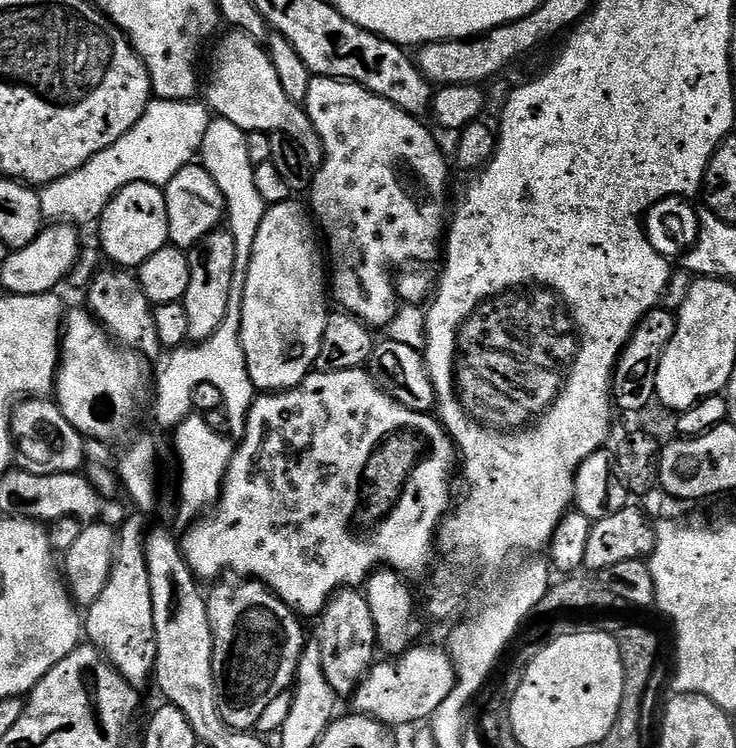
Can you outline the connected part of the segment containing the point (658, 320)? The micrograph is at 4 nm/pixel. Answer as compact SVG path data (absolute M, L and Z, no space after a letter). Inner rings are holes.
M657 306L640 319L640 325L632 332L632 337L620 352L616 368L612 371L612 394L617 409L640 412L648 403L653 403L656 395L656 375L662 354L674 338L676 316L669 309Z

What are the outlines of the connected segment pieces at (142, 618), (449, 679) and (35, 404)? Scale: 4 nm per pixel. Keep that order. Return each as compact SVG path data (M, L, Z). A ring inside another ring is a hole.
M128 520L121 528L118 528L118 535L116 537L116 550L112 558L112 569L110 570L110 578L106 582L106 586L102 590L102 594L98 594L96 599L91 606L86 609L86 619L83 621L84 630L87 639L91 641L95 647L99 648L104 653L106 659L109 660L113 666L120 671L121 678L124 679L128 684L131 684L133 688L140 690L143 689L144 683L149 683L150 677L153 675L156 667L156 635L154 634L154 602L150 598L150 570L148 569L148 563L146 562L146 528L139 524L136 520Z
M413 646L403 656L393 659L392 664L377 662L367 676L360 681L350 697L357 713L372 716L381 724L419 725L432 719L438 706L455 688L456 670L449 653L443 647L420 648ZM420 720L420 721L419 721Z
M25 398L12 409L12 435L15 437L19 459L24 459L23 471L34 474L70 474L80 472L85 467L84 459L88 456L88 448L84 433L80 432L62 414L59 404L48 398Z

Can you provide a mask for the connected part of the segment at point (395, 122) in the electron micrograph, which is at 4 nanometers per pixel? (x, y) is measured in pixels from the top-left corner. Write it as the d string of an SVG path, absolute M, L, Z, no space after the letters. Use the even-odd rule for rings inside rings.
M313 76L312 81L310 82L310 90L306 94L306 98L303 102L303 107L306 109L308 113L308 117L310 118L310 122L314 126L314 130L318 130L318 138L322 142L322 146L324 147L324 161L320 163L319 168L315 169L314 175L312 177L312 186L310 189L310 197L312 196L312 204L310 203L310 212L314 217L315 223L318 225L319 231L322 233L323 239L326 241L326 264L330 269L330 296L333 301L336 300L341 309L343 311L349 312L355 320L360 320L362 323L367 324L369 328L373 330L383 329L386 325L389 324L392 319L396 317L396 309L398 307L398 297L396 295L396 282L394 279L394 271L392 272L392 267L395 264L400 264L399 266L408 266L415 262L420 266L428 266L428 263L431 260L439 261L442 256L442 245L446 240L446 225L450 220L450 200L448 204L448 160L444 157L444 152L442 149L436 145L436 140L434 137L428 133L428 128L424 125L424 122L421 122L417 117L411 116L410 114L406 114L402 111L398 106L394 106L394 102L390 102L386 98L382 98L378 94L374 94L370 90L366 90L361 84L353 84L350 80L335 80L334 78L330 78L329 76Z

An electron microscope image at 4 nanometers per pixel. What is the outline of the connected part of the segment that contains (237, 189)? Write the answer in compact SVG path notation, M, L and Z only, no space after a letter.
M212 118L198 153L199 163L208 171L210 178L214 178L218 190L222 190L224 195L226 228L234 238L234 278L230 278L230 303L226 305L226 318L222 318L222 326L218 326L218 330L214 330L214 334L210 334L210 338L193 343L191 346L171 349L167 353L168 361L161 366L160 373L155 373L154 404L156 400L156 420L168 430L176 429L187 416L193 415L194 390L203 384L218 386L218 390L224 399L222 407L228 412L232 428L236 430L243 429L244 424L248 421L252 402L258 395L258 389L253 384L250 378L250 370L246 366L246 354L240 337L240 323L242 322L242 302L246 290L246 274L250 270L254 238L258 238L258 226L262 226L266 205L262 194L258 194L258 189L254 186L254 165L250 162L250 154L246 154L247 137L248 133L243 132L238 126L234 126L234 122Z

